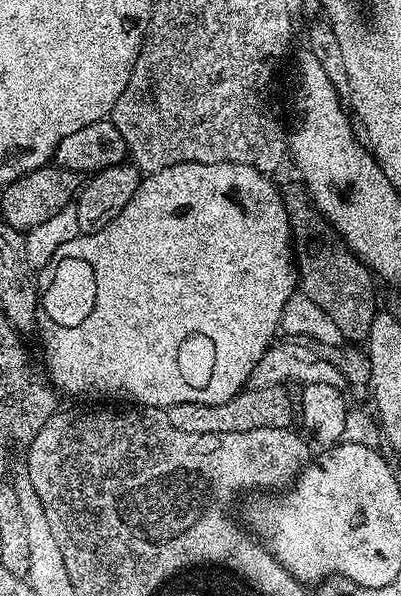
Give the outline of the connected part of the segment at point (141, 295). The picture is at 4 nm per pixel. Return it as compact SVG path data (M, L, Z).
M177 163L173 167L165 167L165 171L146 174L139 182L135 197L129 199L129 203L125 203L125 207L121 210L121 215L117 215L117 219L113 219L113 223L109 223L104 229L96 233L85 233L69 239L69 243L61 243L61 247L57 247L57 251L53 251L53 259L49 259L49 263L42 266L41 272L38 274L40 295L37 329L43 332L43 353L47 356L45 369L52 382L64 394L66 394L65 392L124 393L125 396L132 397L135 400L132 402L138 403L143 407L166 407L177 403L209 403L212 405L213 403L225 403L229 399L233 399L233 395L243 392L245 386L250 382L251 372L257 367L261 355L265 355L267 348L276 340L275 333L280 332L279 320L281 319L281 311L285 311L285 303L297 291L295 250L291 243L289 219L285 215L283 194L277 188L277 185L275 189L275 185L271 180L272 178L268 174L258 173L253 167L242 165L241 163Z

